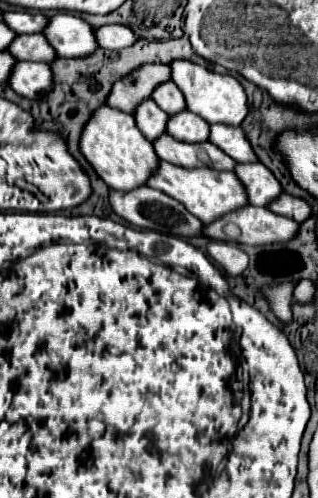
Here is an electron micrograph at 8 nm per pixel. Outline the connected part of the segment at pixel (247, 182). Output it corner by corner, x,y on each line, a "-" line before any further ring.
259,161
237,163
233,173
243,183
249,203
253,203
257,207
265,207
267,203
271,203
271,199
275,199
283,191
279,181
275,179
275,175

